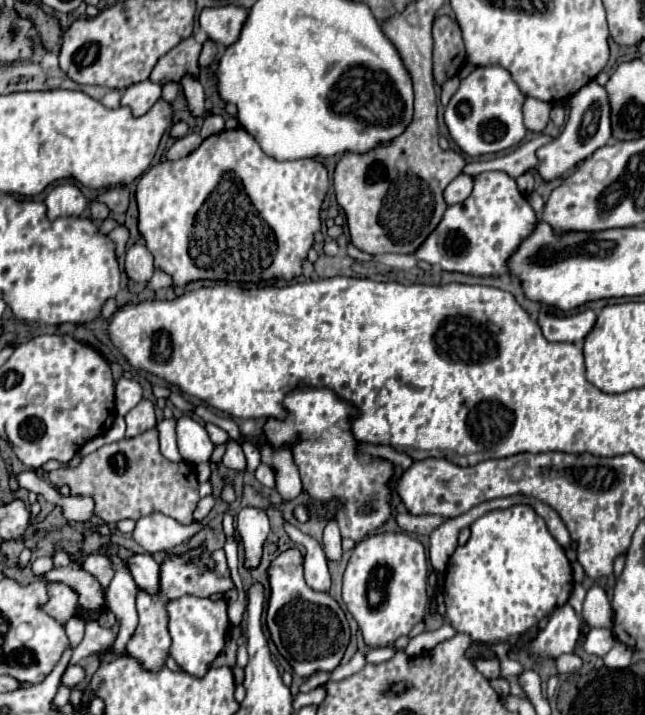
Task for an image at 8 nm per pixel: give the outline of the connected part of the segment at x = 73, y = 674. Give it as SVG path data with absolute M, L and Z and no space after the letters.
M68 666L60 678L60 684L64 686L74 686L80 682L84 682L84 670L80 666Z

